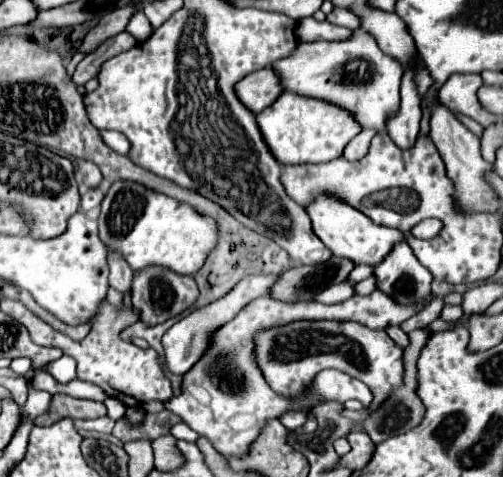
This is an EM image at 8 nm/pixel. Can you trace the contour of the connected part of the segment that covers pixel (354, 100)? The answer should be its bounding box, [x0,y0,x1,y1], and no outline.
[268,30,402,132]

